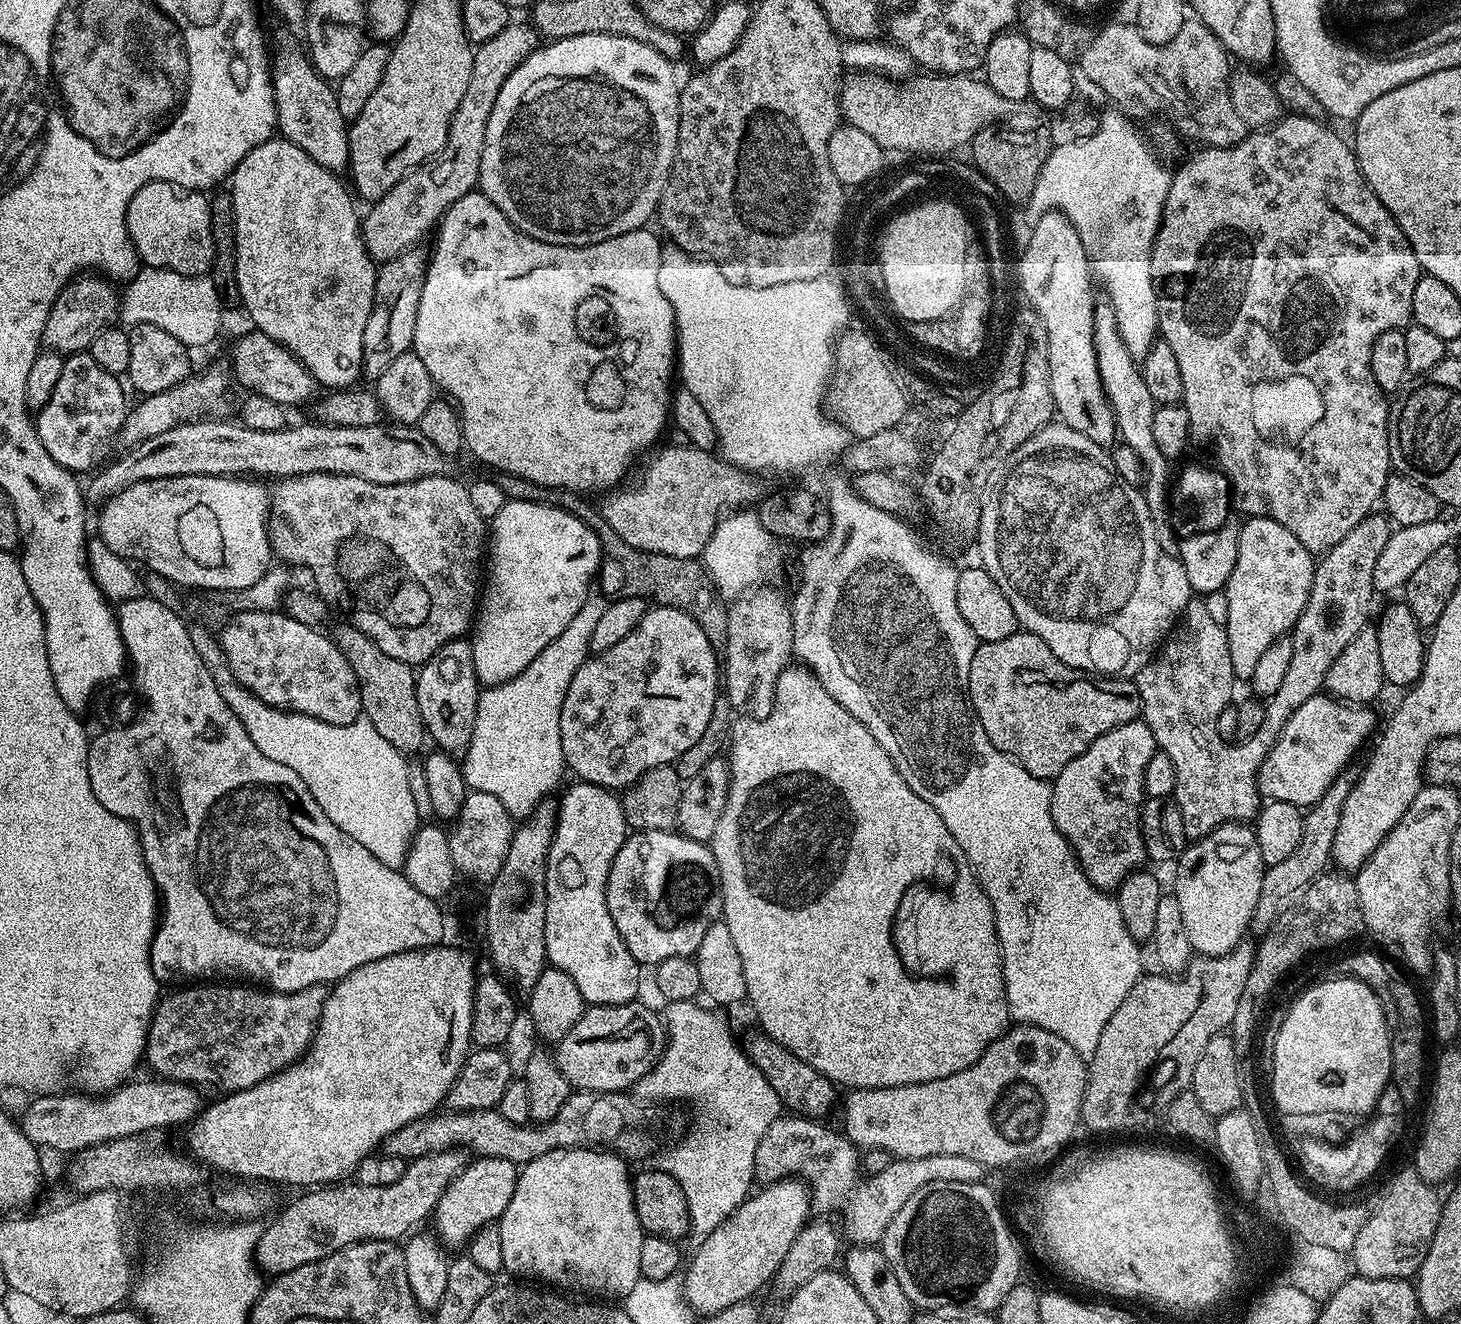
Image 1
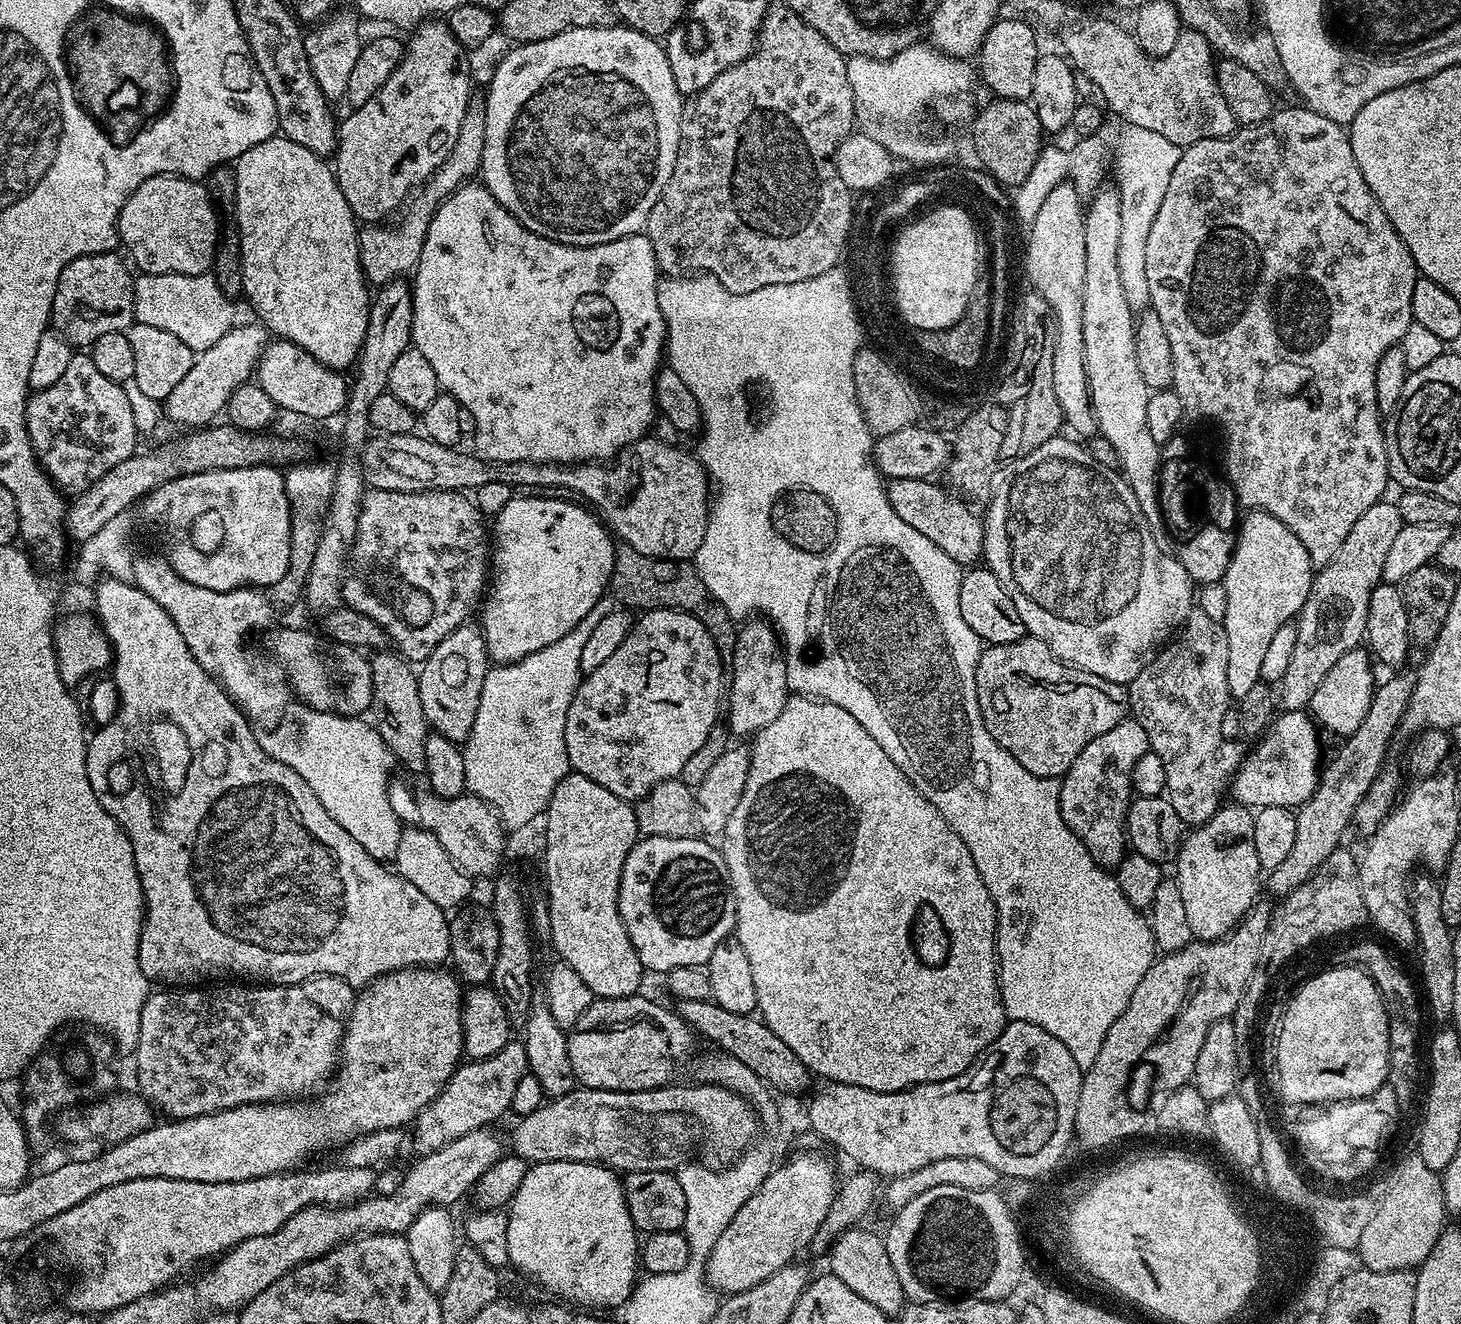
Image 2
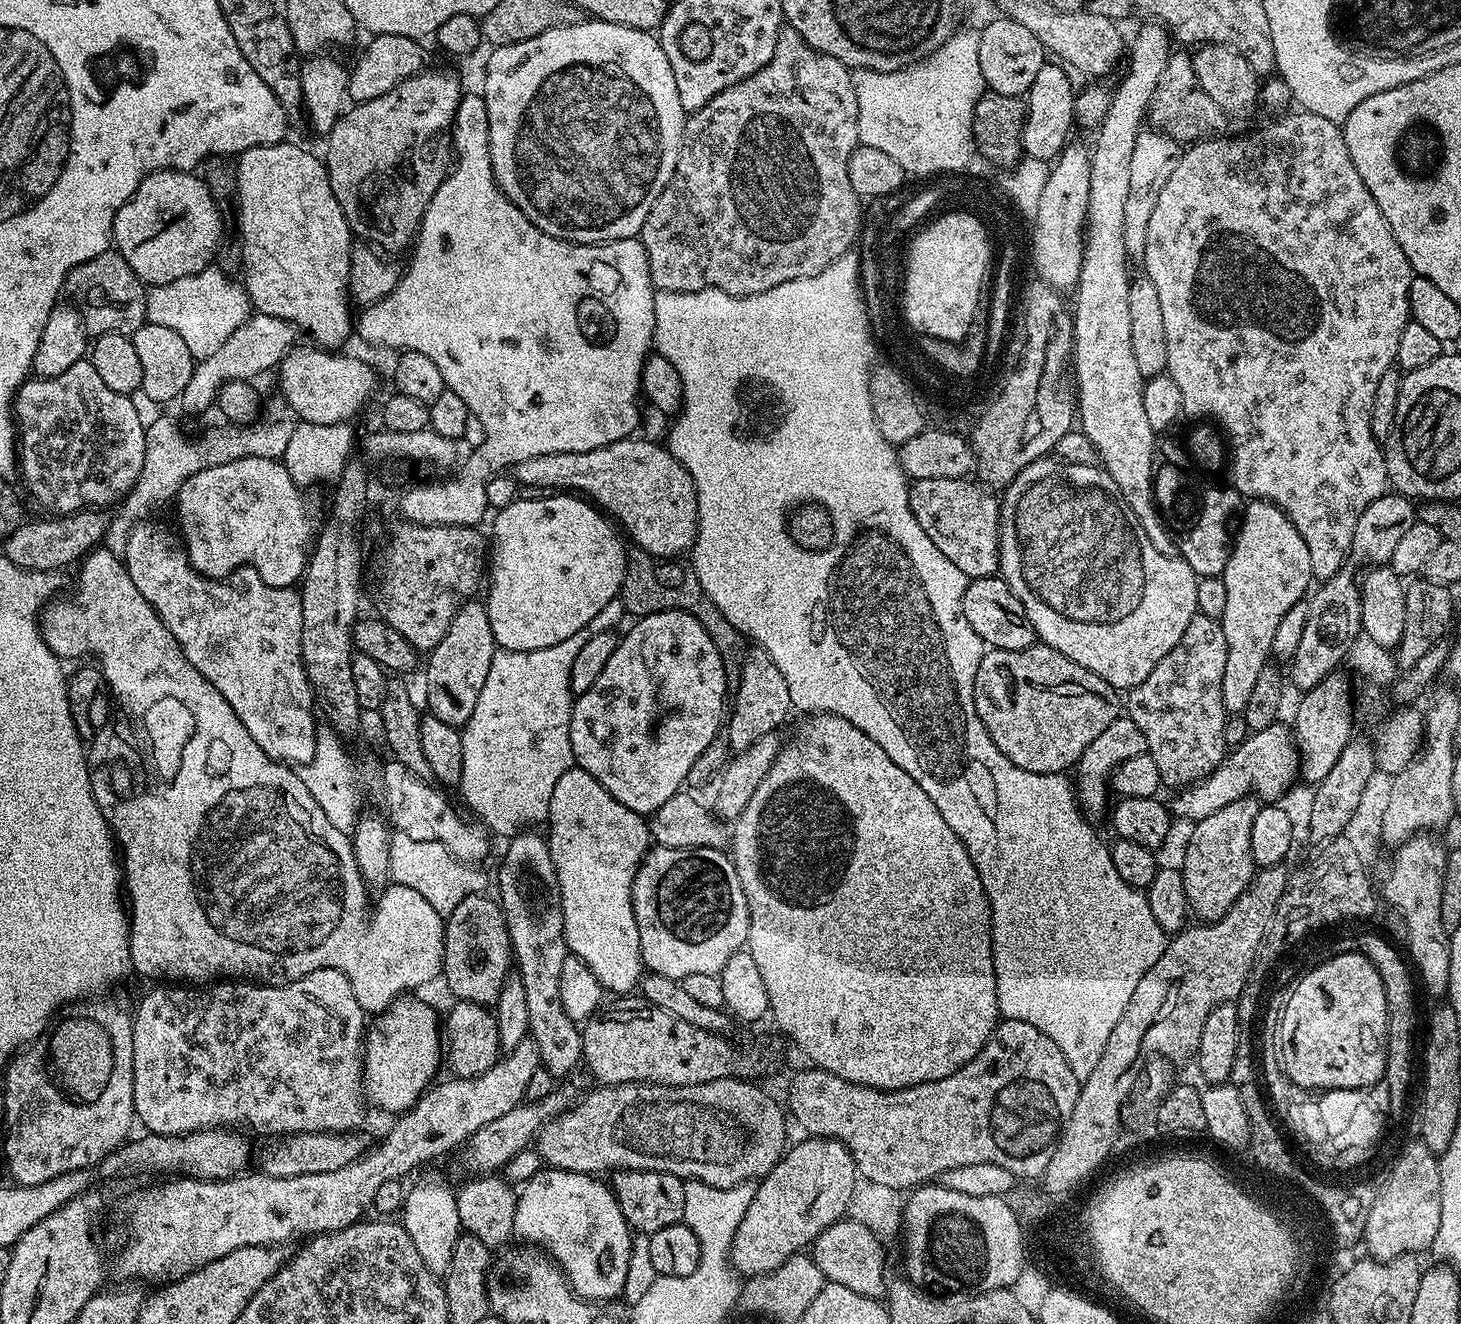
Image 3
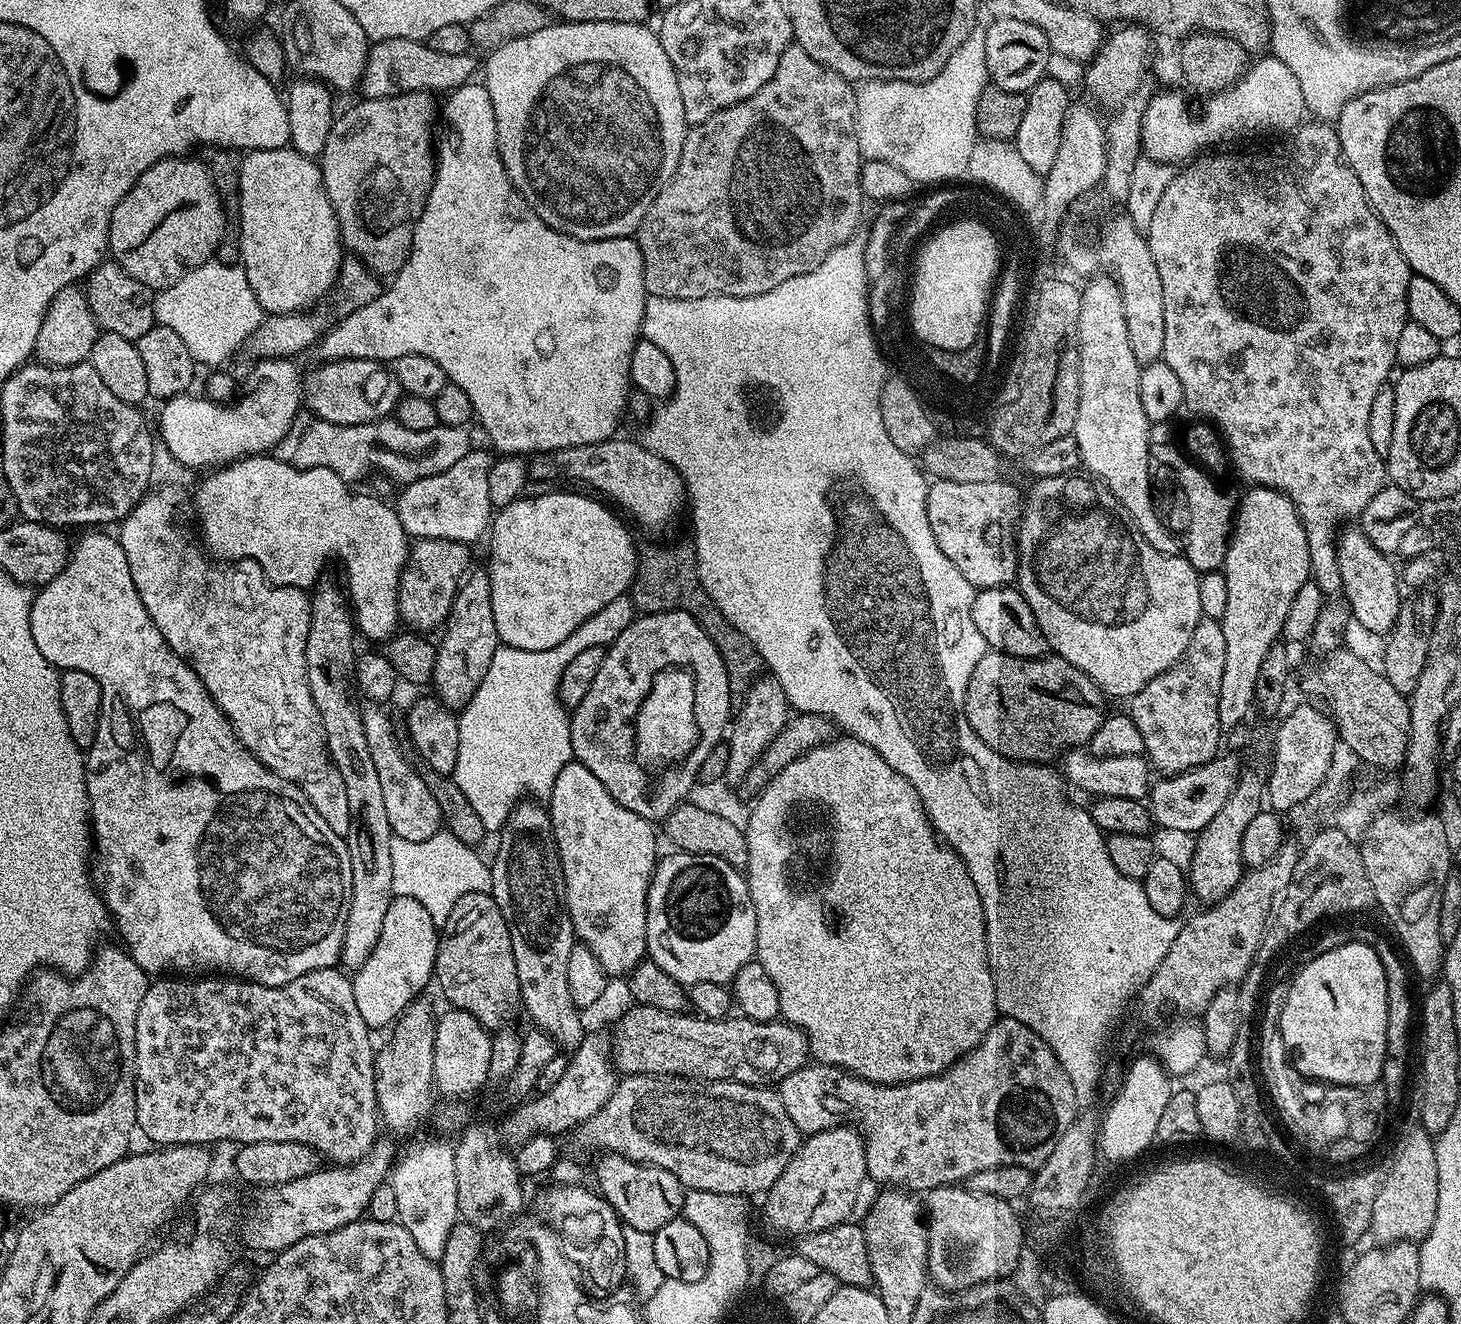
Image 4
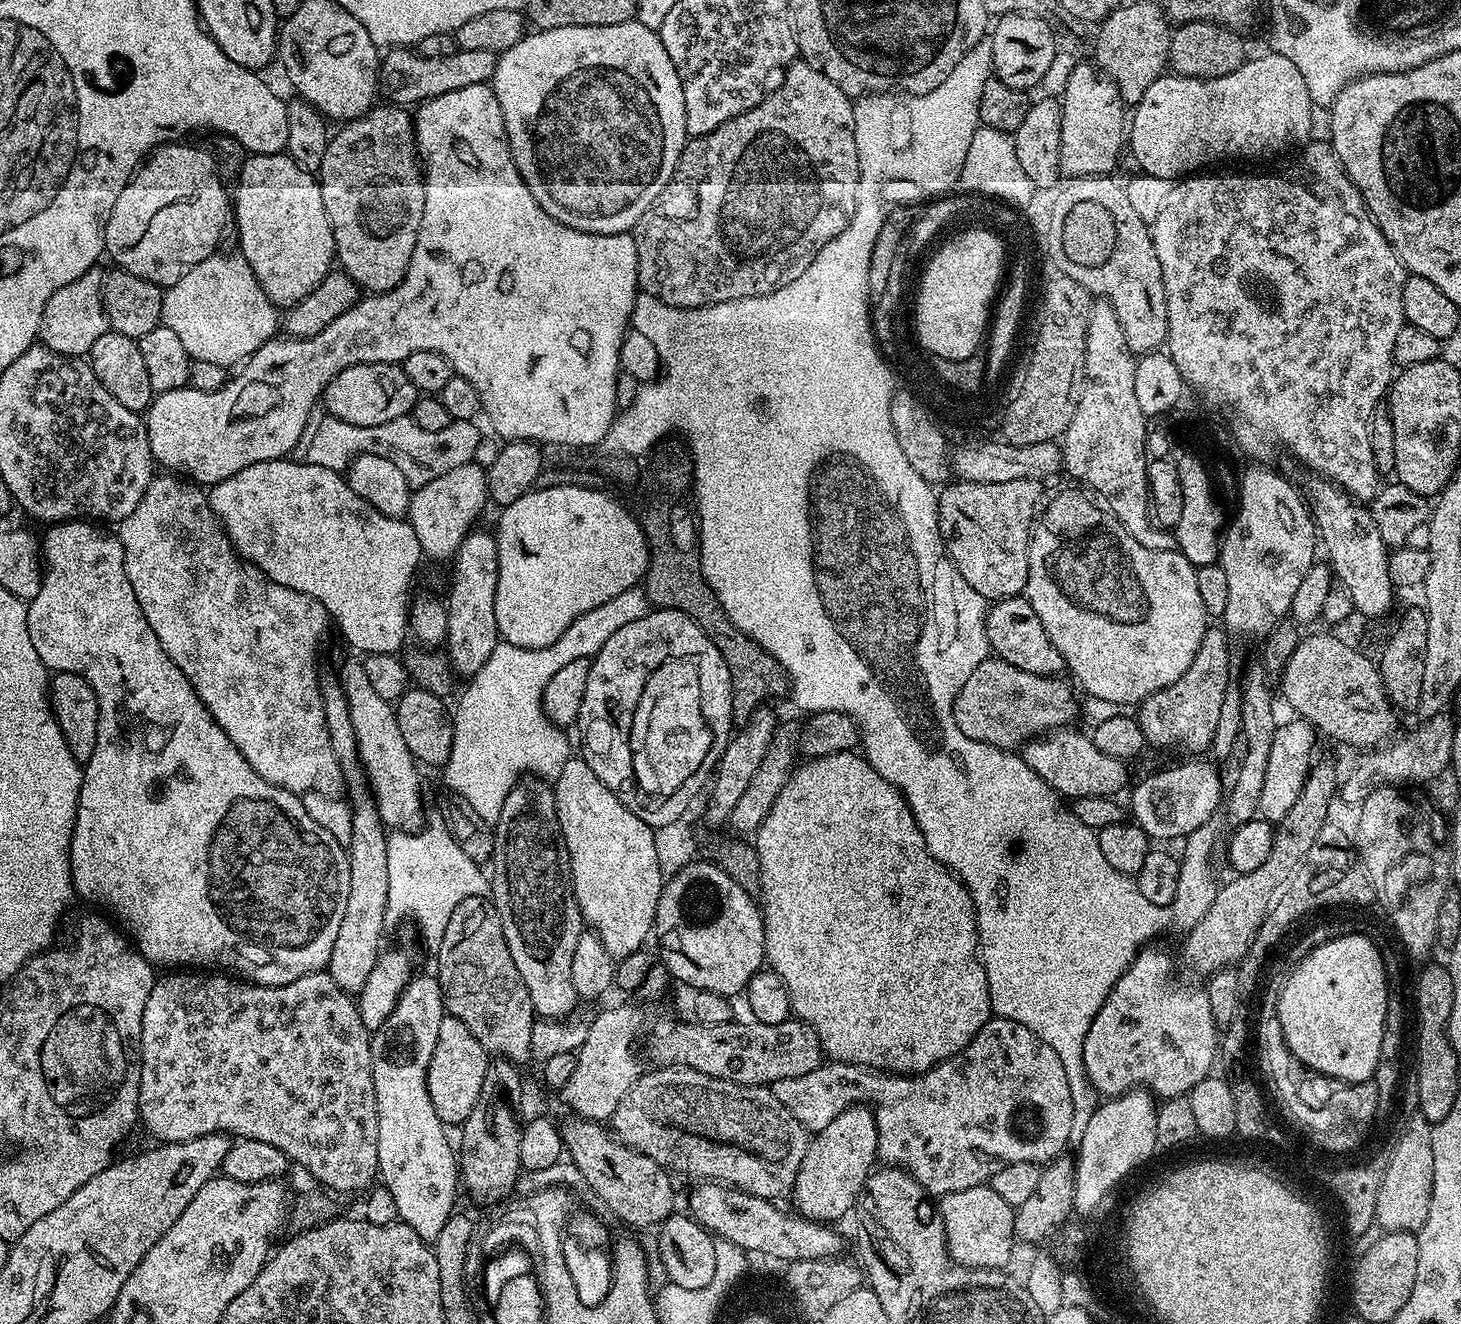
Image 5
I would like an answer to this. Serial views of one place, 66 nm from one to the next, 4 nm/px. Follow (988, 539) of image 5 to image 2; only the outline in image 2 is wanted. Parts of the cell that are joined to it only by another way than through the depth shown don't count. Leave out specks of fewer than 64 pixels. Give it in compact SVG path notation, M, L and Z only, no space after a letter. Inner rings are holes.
M925 478L891 479L886 486L888 501L898 518L934 542L938 550L946 550L954 562L961 566L975 565L984 554L984 522L981 513L976 513L970 505L963 504L960 501L963 499L947 487L939 488L934 483L936 482Z

